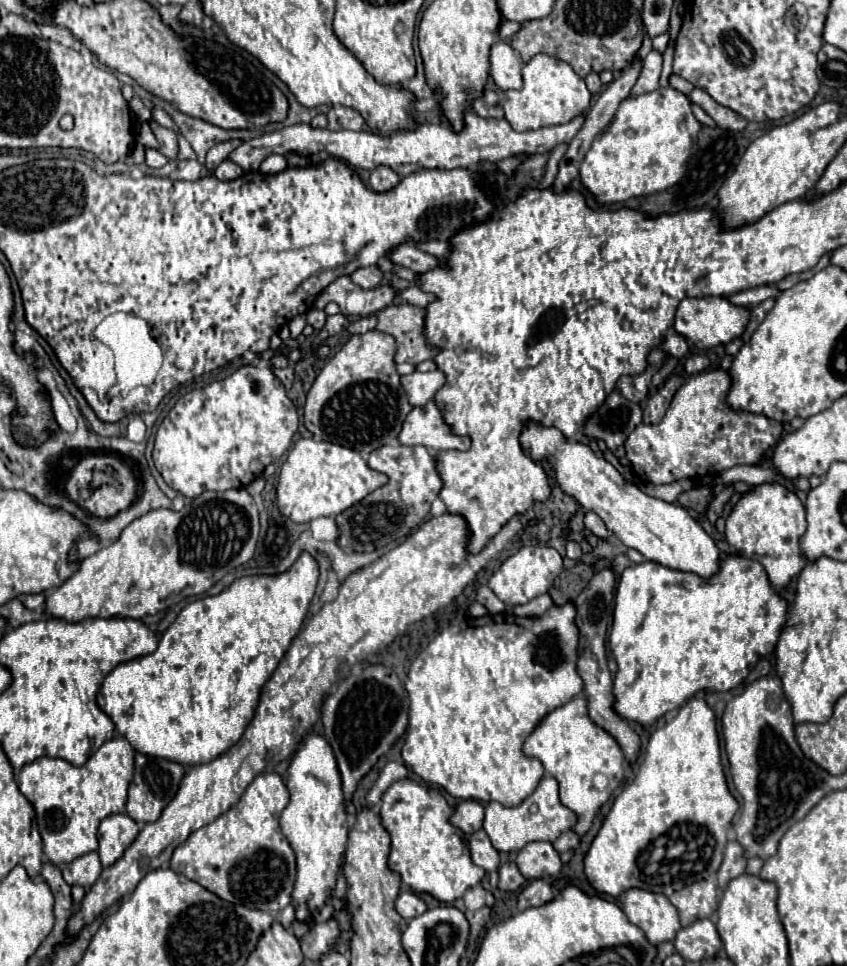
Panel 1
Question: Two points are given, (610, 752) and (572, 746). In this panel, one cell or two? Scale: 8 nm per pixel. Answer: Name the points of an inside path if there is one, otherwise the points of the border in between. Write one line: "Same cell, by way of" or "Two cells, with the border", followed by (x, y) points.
Same cell, by way of (574, 744)

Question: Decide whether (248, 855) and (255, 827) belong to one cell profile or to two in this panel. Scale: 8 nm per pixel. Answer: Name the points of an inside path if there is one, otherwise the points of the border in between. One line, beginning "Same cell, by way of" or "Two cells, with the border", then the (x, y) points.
Same cell, by way of (250, 842)

